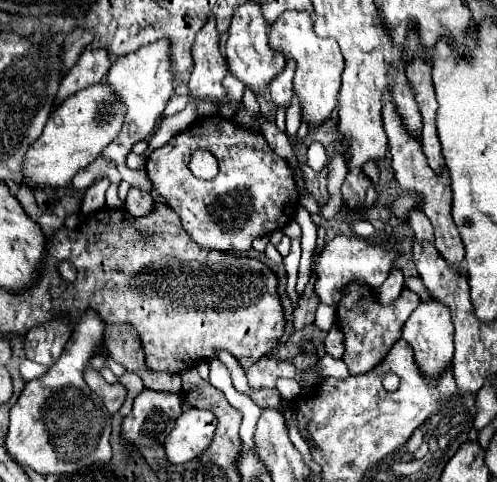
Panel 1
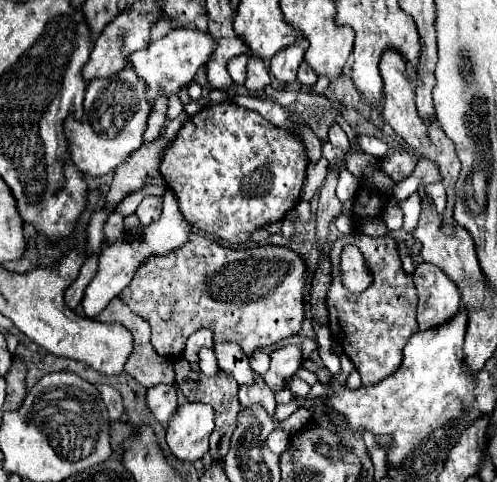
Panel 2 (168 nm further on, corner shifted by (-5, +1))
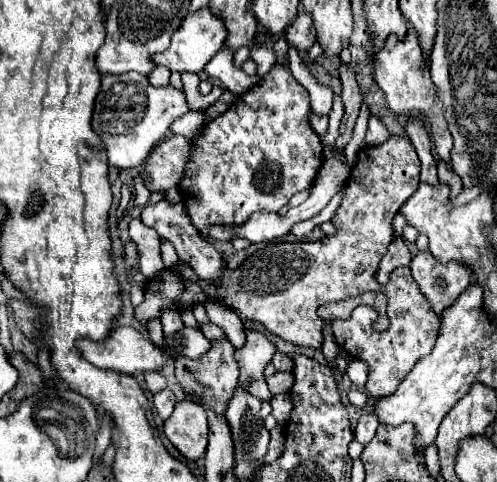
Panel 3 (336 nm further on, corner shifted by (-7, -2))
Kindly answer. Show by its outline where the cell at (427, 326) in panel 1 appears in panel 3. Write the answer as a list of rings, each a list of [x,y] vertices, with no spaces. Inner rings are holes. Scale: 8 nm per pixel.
[[[430,250],[418,252],[412,258],[410,270],[436,314],[450,308],[472,282],[472,274],[464,264],[440,264]]]

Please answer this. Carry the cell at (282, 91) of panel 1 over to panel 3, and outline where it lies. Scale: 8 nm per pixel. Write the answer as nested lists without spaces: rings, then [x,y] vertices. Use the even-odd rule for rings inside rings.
[[[298,12],[298,18],[292,22],[292,28],[286,32],[286,40],[296,46],[296,50],[308,50],[316,42],[316,30],[312,28],[312,16]]]

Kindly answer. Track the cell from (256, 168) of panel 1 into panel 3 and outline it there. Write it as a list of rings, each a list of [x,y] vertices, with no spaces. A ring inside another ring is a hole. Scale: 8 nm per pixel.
[[[276,64],[260,80],[260,84],[252,86],[243,96],[238,96],[222,116],[202,128],[202,134],[192,144],[192,156],[180,182],[180,192],[184,196],[188,216],[200,232],[216,224],[240,226],[250,218],[252,212],[258,210],[278,212],[288,204],[294,192],[308,190],[314,184],[314,178],[324,162],[324,148],[318,134],[308,122],[308,112],[308,90],[294,80],[288,68]]]

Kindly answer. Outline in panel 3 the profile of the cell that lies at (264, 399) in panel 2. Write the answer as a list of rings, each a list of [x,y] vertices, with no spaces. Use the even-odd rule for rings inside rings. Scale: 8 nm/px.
[[[250,328],[246,330],[246,344],[240,350],[236,350],[234,356],[240,366],[240,384],[248,384],[254,396],[270,396],[262,370],[266,364],[270,364],[274,352],[274,344],[262,332]]]

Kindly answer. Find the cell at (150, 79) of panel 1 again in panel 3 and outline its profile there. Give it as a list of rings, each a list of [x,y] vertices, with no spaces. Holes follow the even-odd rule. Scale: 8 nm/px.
[[[206,6],[202,10],[190,12],[184,18],[180,28],[172,36],[172,44],[164,52],[154,54],[152,62],[156,62],[158,66],[166,66],[172,72],[202,72],[204,66],[210,62],[210,58],[224,46],[226,36],[228,36],[228,30],[224,26],[224,20],[214,12],[210,12],[210,6]]]

